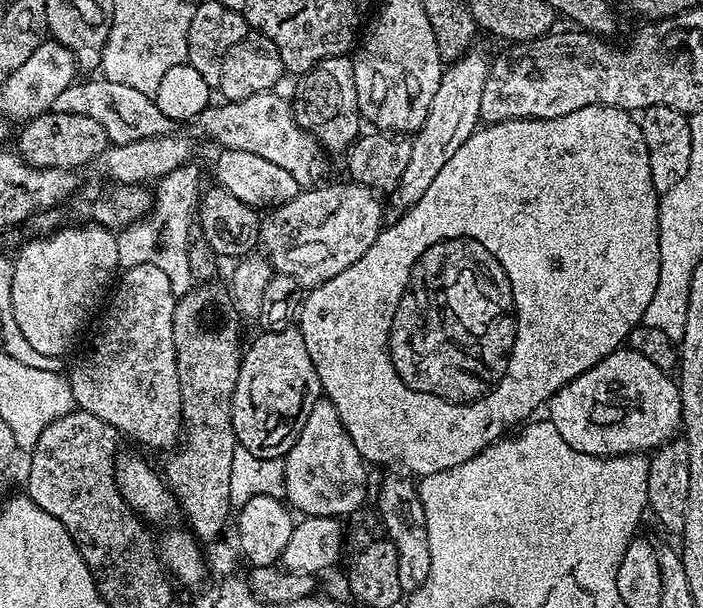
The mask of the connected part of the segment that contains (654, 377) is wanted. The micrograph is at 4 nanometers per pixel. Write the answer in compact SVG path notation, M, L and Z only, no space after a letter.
M618 347L552 395L546 405L547 419L562 434L564 443L582 454L647 453L673 439L681 427L680 389L668 376L665 369L654 366L633 348Z

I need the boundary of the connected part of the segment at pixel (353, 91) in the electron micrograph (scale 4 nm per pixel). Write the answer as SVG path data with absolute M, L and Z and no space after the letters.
M331 56L310 70L299 73L296 89L290 95L292 116L304 132L311 132L325 153L347 153L357 136L361 135L362 117L358 106L358 90L354 86L353 57Z

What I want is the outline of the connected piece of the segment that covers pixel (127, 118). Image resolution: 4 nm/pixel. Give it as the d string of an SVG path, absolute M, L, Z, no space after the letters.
M97 78L97 80L77 79L58 98L54 98L52 111L58 114L82 114L82 118L94 118L98 126L108 135L109 145L142 142L142 138L158 138L170 136L177 131L177 121L166 118L158 110L155 99L130 86L122 86L113 80Z

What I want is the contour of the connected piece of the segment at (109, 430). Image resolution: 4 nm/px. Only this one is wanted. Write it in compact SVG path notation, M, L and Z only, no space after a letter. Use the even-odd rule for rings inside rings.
M73 410L46 425L42 434L38 434L38 442L30 450L29 456L32 457L28 460L26 495L42 510L46 510L46 514L62 522L62 526L72 535L72 541L77 547L82 544L96 544L96 548L108 548L108 544L149 545L154 542L154 536L148 533L149 525L133 512L118 490L116 484L118 439L120 434L116 428L102 422L102 418L94 418L94 414L89 412ZM48 448L60 448L60 504L52 504L52 500L56 500L56 496L52 496L52 480L56 480L56 476L48 476L48 472L56 472L56 460L48 456Z

